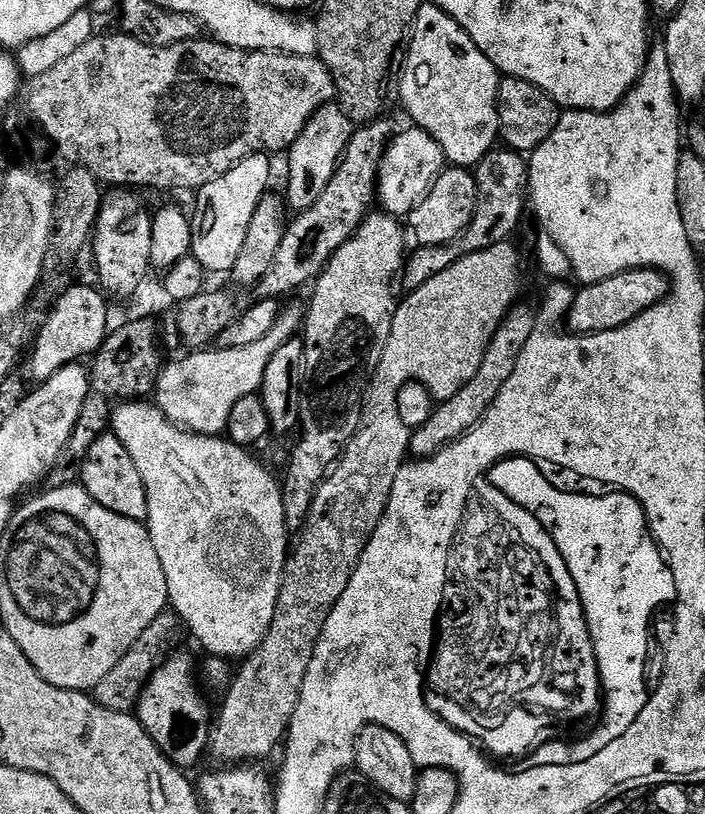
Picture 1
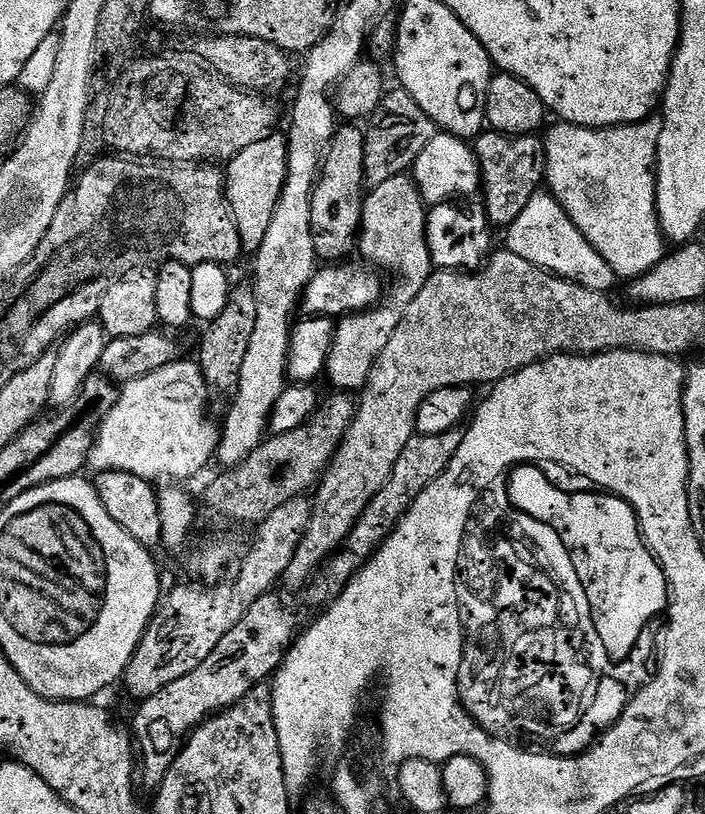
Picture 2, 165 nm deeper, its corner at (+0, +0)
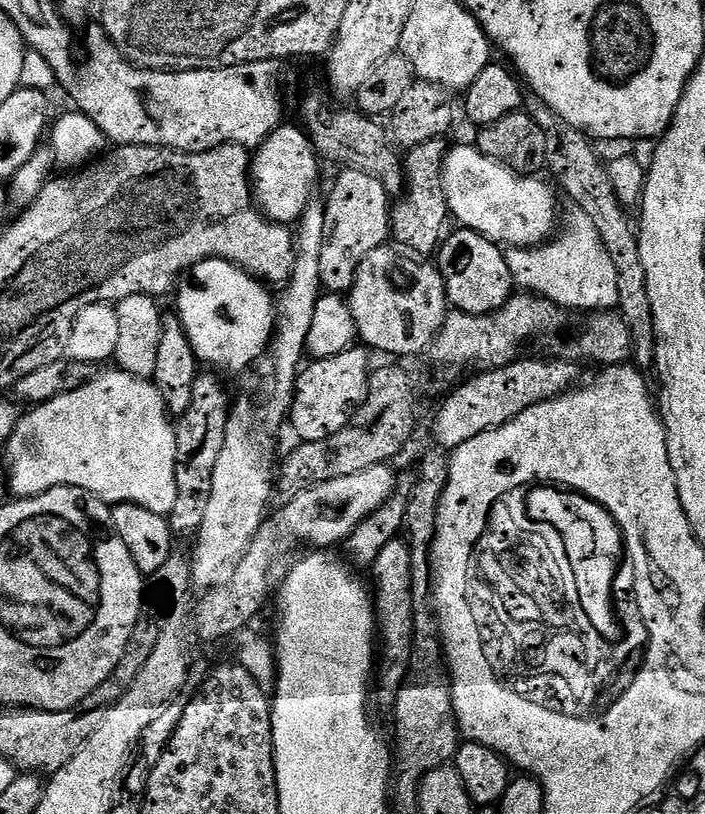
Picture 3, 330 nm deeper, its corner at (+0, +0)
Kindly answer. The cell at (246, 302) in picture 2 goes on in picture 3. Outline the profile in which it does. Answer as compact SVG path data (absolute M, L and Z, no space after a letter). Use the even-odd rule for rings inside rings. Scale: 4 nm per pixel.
M204 370L196 377L194 402L190 410L179 421L176 441L180 462L176 465L178 478L178 502L170 517L173 533L199 533L206 522L206 510L210 507L210 496L214 490L214 466L222 458L222 448L226 442L226 426L230 415L230 399L221 377L215 371Z

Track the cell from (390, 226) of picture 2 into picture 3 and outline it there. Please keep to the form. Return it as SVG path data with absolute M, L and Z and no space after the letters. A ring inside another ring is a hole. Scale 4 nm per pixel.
M443 139L431 140L430 142L422 142L421 144L419 144L417 148L413 148L411 149L411 151L407 153L406 159L403 161L402 168L403 168L403 171L406 173L406 176L408 172L408 189L405 190L404 197L402 197L400 201L398 199L395 201L395 204L392 210L392 231L390 233L391 239L393 241L397 240L397 242L395 241L395 243L399 245L401 249L403 249L402 247L404 247L404 248L409 248L409 250L412 252L417 252L417 254L420 255L420 258L431 257L428 255L430 255L432 251L433 251L432 252L432 255L433 255L433 253L435 253L437 249L441 247L442 241L445 239L445 236L446 236L446 231L444 232L444 227L447 226L448 220L450 224L448 199L446 198L446 190L444 189L444 157L446 155L446 144L444 143L445 141Z

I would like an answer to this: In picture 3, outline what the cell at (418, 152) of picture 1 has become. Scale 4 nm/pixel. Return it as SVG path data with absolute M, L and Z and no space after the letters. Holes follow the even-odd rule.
M471 143L468 144L460 144L457 148L449 147L444 157L444 189L448 199L448 210L454 217L455 223L474 230L501 246L531 248L551 240L557 231L557 189L551 183L548 185L546 181L540 180L544 178L539 175L515 172L502 161L482 154L479 148Z

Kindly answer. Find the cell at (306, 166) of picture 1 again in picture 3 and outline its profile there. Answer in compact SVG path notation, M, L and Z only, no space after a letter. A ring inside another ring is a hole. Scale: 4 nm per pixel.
M359 166L345 167L345 172L332 184L332 193L326 199L324 217L324 245L320 259L320 283L329 293L351 293L362 262L374 254L374 250L389 243L392 231L393 201L388 201L385 181L371 176Z

